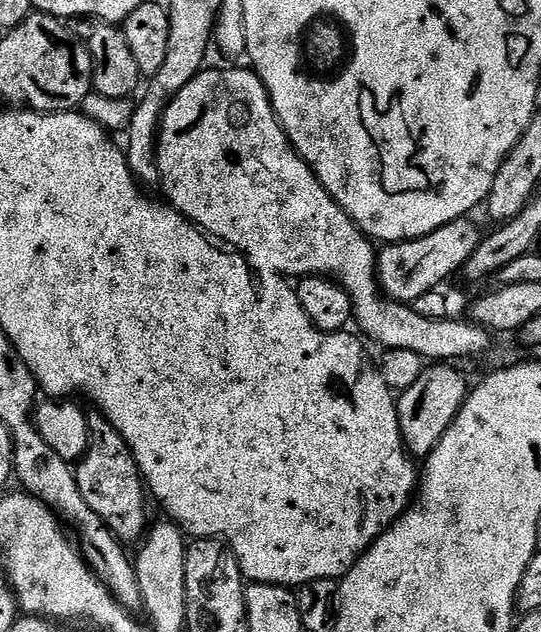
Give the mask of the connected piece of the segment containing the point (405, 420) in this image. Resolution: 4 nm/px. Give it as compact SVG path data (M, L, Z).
M434 364L423 369L422 378L412 388L401 391L397 395L398 419L400 420L400 432L402 443L405 444L410 457L415 460L425 460L440 444L440 436L448 432L452 420L460 412L468 393L466 378L450 364Z

